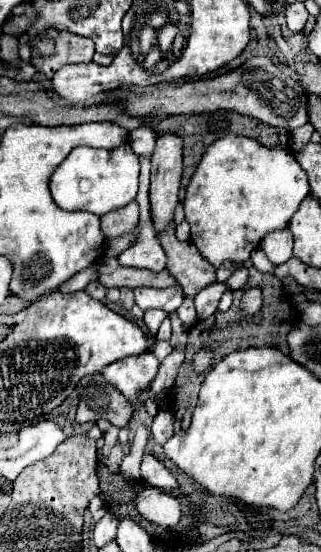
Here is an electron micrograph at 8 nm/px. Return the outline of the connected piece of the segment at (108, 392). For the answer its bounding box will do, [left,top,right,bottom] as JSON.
[77,375,133,427]

